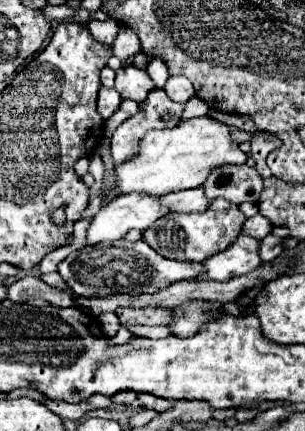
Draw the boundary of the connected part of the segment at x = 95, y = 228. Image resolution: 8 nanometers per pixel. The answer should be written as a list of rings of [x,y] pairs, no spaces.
[[[137,192],[123,194],[95,216],[87,230],[87,244],[119,240],[131,228],[145,230],[169,212],[171,210],[159,202],[159,196]]]

